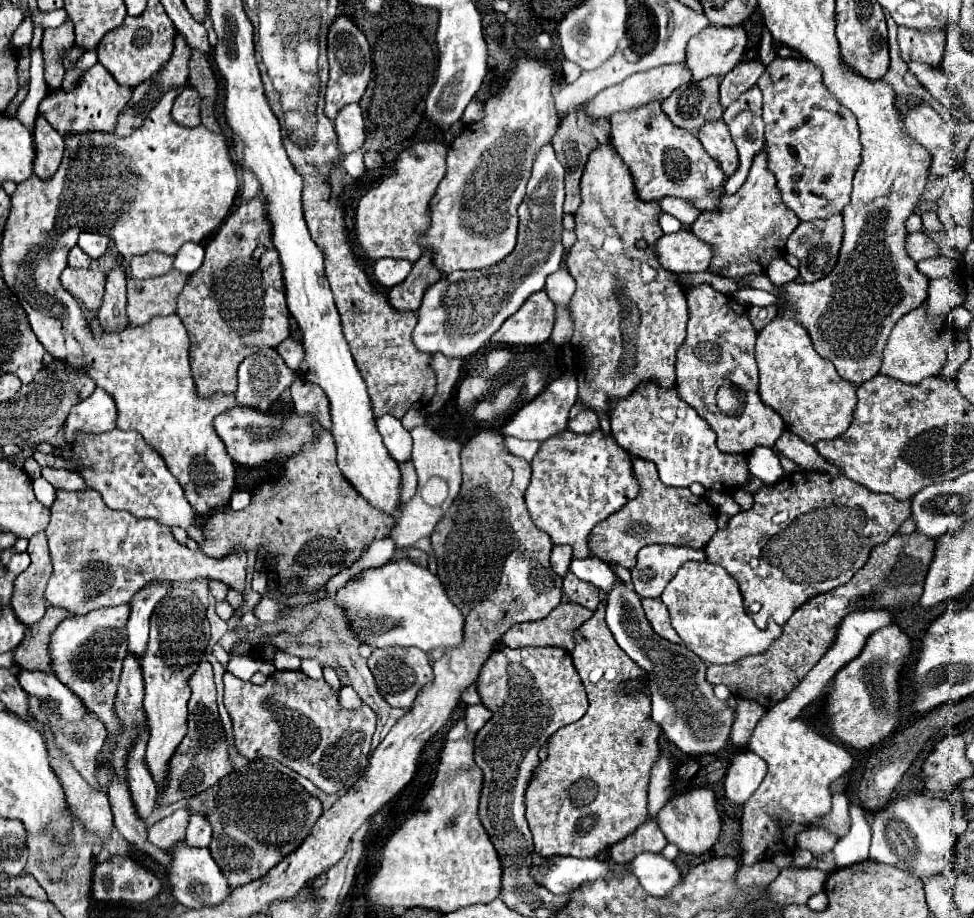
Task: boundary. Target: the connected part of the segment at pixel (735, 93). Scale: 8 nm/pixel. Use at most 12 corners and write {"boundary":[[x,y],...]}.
{"boundary":[[740,62],[720,84],[726,108],[756,86],[764,74],[762,62]]}

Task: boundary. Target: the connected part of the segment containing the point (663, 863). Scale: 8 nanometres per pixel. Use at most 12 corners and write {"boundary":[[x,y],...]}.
{"boundary":[[652,852],[632,860],[632,872],[652,896],[680,880],[676,864]]}

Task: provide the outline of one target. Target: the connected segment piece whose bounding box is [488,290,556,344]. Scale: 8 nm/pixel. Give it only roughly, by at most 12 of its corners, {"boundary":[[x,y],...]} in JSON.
{"boundary":[[544,290],[508,318],[490,344],[542,344],[556,320]]}

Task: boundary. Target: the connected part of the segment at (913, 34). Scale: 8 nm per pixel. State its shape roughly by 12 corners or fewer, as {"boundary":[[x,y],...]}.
{"boundary":[[898,26],[900,54],[940,66],[946,32]]}

